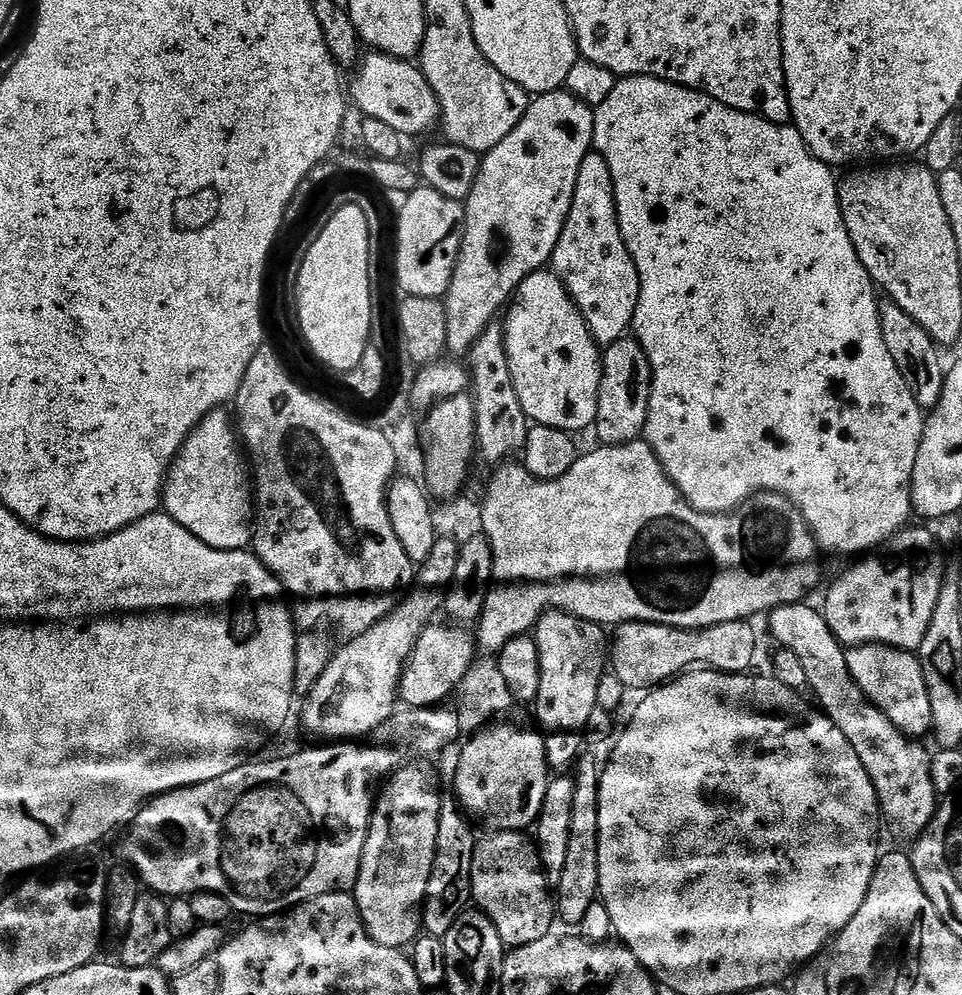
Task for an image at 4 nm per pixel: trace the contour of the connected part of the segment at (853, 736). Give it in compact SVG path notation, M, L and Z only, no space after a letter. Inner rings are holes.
M808 602L783 604L768 613L773 641L779 647L794 650L806 669L808 688L820 699L824 715L846 734L846 742L854 746L854 754L866 766L870 782L874 782L876 797L880 799L883 823L900 840L914 842L930 826L938 807L934 778L930 778L932 758L919 739L902 734L854 682L848 669L845 645L834 638L823 611L814 609Z

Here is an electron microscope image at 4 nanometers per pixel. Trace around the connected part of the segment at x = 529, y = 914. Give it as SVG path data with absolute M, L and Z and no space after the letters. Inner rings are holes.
M493 832L487 833L488 837L481 839L477 843L474 850L474 862L472 863L472 900L475 907L483 912L486 918L490 918L490 922L494 922L494 930L498 930L498 934L502 938L502 942L509 949L521 948L522 946L530 946L530 942L538 942L538 938L546 938L553 935L552 920L554 922L554 892L548 883L548 875L544 873L544 867L540 861L540 852L536 849L536 841L531 835L524 832Z

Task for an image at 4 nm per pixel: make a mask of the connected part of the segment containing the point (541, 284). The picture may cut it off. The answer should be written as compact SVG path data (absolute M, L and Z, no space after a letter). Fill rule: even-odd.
M551 270L532 272L512 293L507 312L508 317L502 320L502 327L506 358L510 362L510 378L514 390L518 390L518 402L522 402L522 410L528 415L529 421L573 434L579 434L583 428L591 429L598 414L602 348L590 334L564 283Z

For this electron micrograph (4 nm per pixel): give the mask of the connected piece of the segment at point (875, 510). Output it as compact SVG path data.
M625 76L617 79L614 90L610 90L610 98L606 102L595 105L596 125L592 142L595 151L601 152L606 158L606 166L610 168L610 178L614 188L616 199L616 213L622 230L622 238L626 242L626 250L634 258L634 266L638 270L640 279L640 293L638 294L638 306L634 310L631 331L634 338L642 346L646 358L652 367L652 389L650 390L650 402L648 403L648 417L644 423L642 433L643 439L654 450L658 462L666 470L666 474L674 482L674 486L686 498L690 506L694 506L700 512L730 512L740 507L750 496L757 492L781 492L789 496L796 503L796 509L804 515L810 526L812 536L816 539L816 546L821 553L832 556L859 557L861 554L871 553L873 550L885 543L889 538L896 535L901 528L913 519L914 509L912 506L912 479L914 478L914 462L918 458L918 446L922 442L924 433L924 422L926 419L925 409L914 402L914 394L906 386L906 378L898 370L894 358L890 358L890 350L886 350L886 342L882 339L882 326L880 325L880 304L878 289L873 284L866 266L858 258L854 250L854 242L850 242L850 234L844 225L844 219L840 213L840 190L837 177L832 177L833 169L823 164L814 153L808 149L802 134L791 123L771 124L769 120L763 120L760 116L754 116L750 112L739 112L714 98L710 98L705 92L695 92L693 88L683 88L681 84L672 84L669 80L659 80L653 76Z

